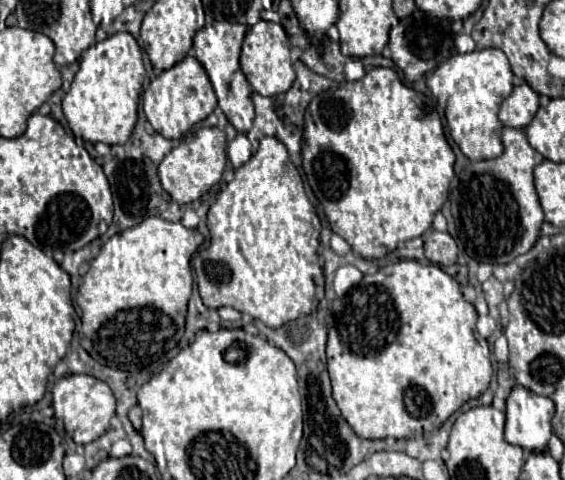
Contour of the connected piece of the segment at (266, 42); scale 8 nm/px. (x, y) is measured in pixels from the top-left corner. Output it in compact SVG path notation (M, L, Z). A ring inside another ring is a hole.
M258 21L252 25L246 33L246 41L242 45L242 55L240 55L240 65L242 71L252 85L252 89L264 97L274 97L280 93L286 93L292 83L294 83L294 67L290 63L290 43L288 35L278 23L268 23L268 21Z

